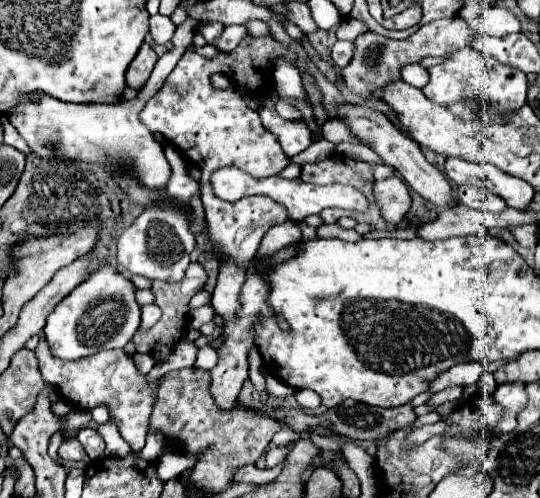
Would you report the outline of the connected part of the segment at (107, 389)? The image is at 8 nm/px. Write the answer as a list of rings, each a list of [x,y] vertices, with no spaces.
[[[40,337],[40,343],[34,353],[38,357],[42,379],[46,381],[46,385],[52,385],[56,389],[60,399],[82,411],[90,411],[98,405],[106,405],[110,419],[116,423],[120,435],[130,445],[132,451],[138,452],[144,447],[160,381],[158,379],[148,381],[146,375],[136,369],[134,359],[124,353],[124,349],[98,351],[94,355],[88,355],[86,359],[64,361],[64,359],[56,359],[46,339]]]

